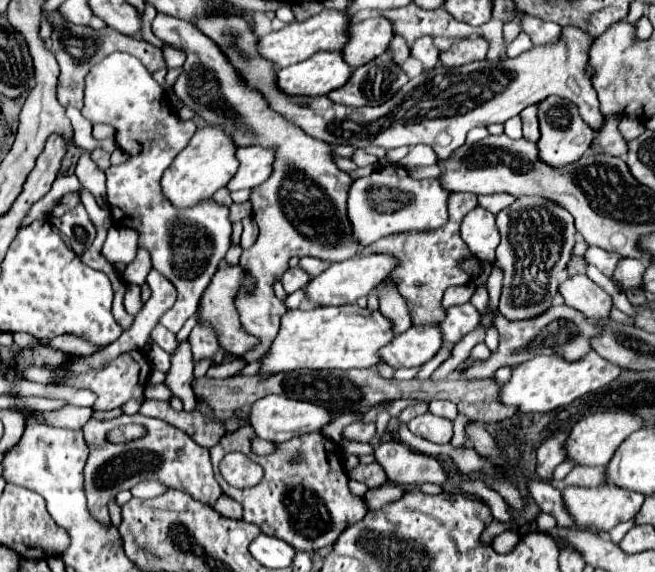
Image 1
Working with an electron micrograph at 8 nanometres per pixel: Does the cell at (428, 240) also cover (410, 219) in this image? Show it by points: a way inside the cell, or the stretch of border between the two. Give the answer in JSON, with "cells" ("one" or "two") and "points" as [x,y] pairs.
{"cells":"two","points":[[360,250],[367,248],[368,246],[371,246],[380,238],[388,237],[390,234],[440,229],[448,221],[448,198],[451,197],[451,193]]}

